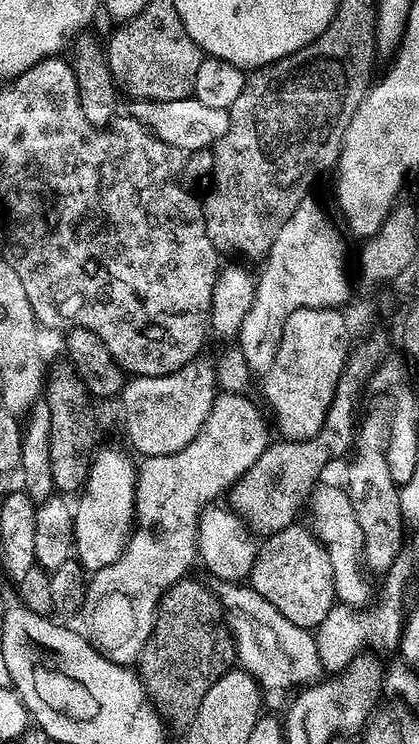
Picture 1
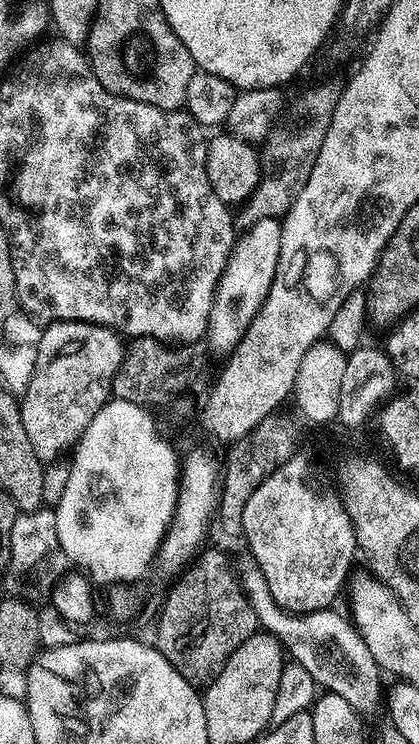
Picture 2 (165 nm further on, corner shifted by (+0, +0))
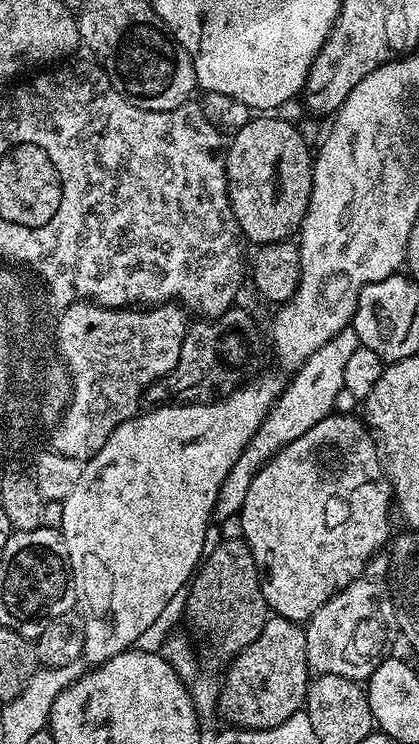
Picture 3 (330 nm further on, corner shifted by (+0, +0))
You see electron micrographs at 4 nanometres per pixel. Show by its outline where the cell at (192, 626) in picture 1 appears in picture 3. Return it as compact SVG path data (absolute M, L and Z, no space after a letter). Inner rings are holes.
M221 539L219 543L213 552L211 549L203 557L187 585L188 601L184 604L184 616L192 627L191 635L200 637L204 643L203 659L228 662L236 653L250 646L258 634L262 634L262 626L266 626L270 609L262 594L262 573L248 543L244 539Z

